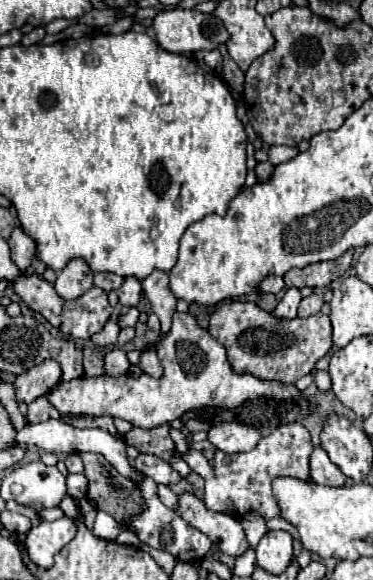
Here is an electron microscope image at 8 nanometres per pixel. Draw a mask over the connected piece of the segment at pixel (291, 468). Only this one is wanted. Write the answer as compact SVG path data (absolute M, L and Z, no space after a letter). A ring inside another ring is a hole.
M287 423L277 427L273 433L263 437L255 449L247 453L215 453L215 465L211 467L203 453L187 449L179 457L201 477L205 477L205 505L211 511L227 513L233 517L243 517L249 509L255 509L263 519L279 517L279 507L271 493L271 481L279 475L291 475L299 479L309 479L309 455L313 451L311 437L301 423Z

